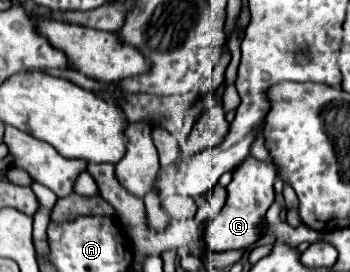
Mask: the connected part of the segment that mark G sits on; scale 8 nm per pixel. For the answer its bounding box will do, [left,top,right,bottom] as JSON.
[205,158,275,252]

